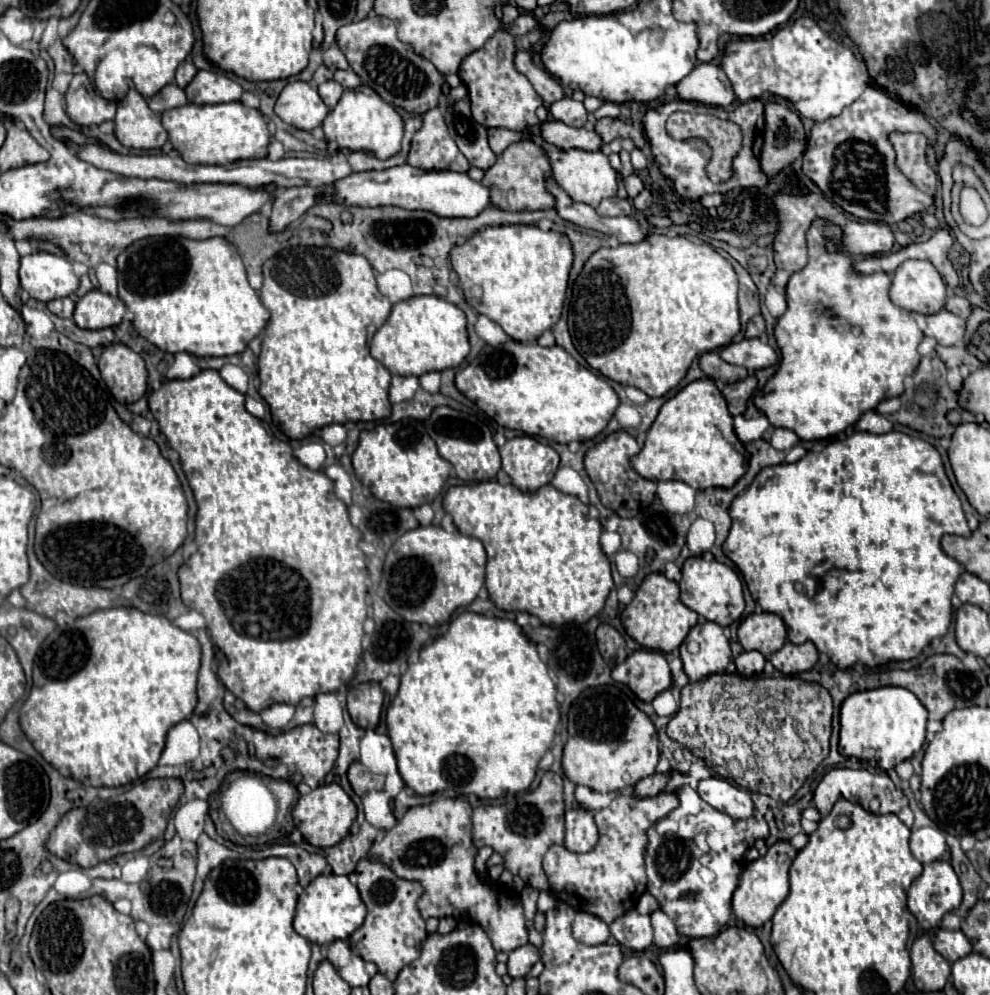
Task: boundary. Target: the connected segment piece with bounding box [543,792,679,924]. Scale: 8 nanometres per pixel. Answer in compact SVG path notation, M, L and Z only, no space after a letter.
M661 792L655 798L617 796L607 808L595 814L599 842L591 852L575 854L563 846L551 846L545 854L543 868L549 876L553 894L575 910L597 914L607 924L623 916L637 904L639 896L645 892L647 830L651 824L677 808L677 804L679 800L675 792Z

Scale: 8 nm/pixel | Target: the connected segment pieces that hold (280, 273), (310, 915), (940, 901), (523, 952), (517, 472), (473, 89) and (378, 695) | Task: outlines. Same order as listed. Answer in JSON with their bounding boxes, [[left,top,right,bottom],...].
[[259,246,391,440],[293,874,367,944],[909,860,961,930],[509,944,539,978],[499,436,559,492],[459,28,543,132],[347,682,383,730]]

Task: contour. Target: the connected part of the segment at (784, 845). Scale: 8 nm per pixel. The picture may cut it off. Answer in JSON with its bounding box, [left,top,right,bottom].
[733,840,797,928]

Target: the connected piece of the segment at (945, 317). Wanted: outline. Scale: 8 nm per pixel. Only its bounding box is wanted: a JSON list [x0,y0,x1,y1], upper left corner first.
[925,310,965,346]

